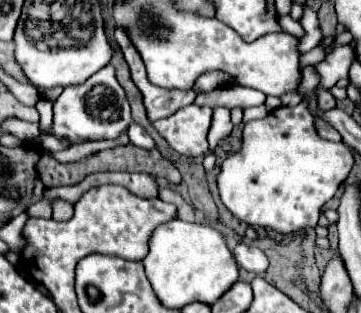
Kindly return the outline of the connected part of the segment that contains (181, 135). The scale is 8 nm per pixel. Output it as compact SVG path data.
M187 105L173 113L171 117L153 123L157 133L177 151L177 153L209 153L207 131L211 125L211 107Z

